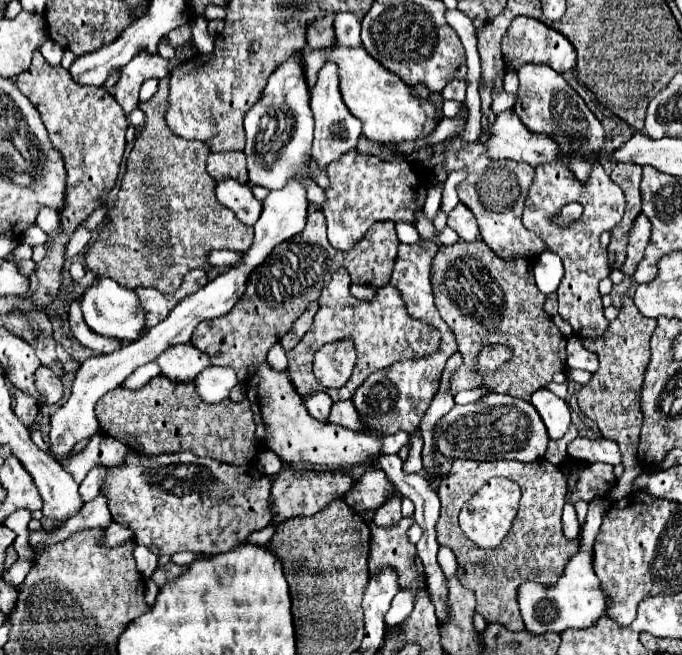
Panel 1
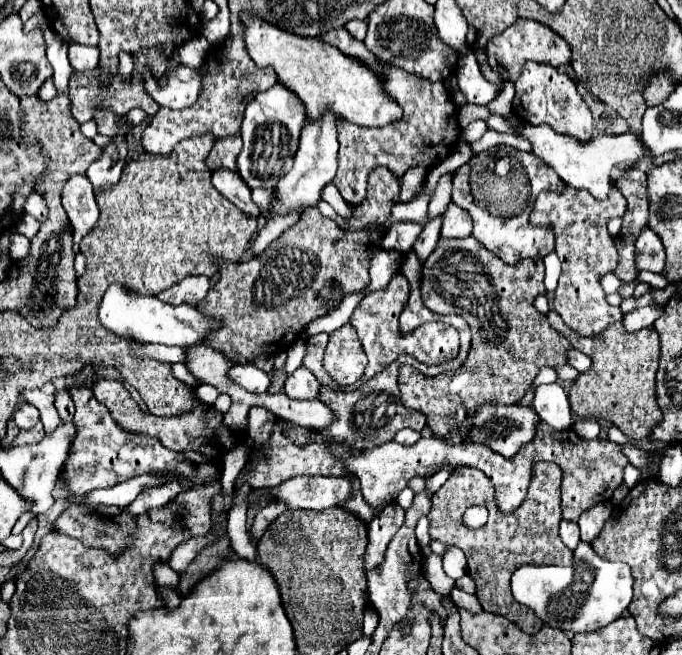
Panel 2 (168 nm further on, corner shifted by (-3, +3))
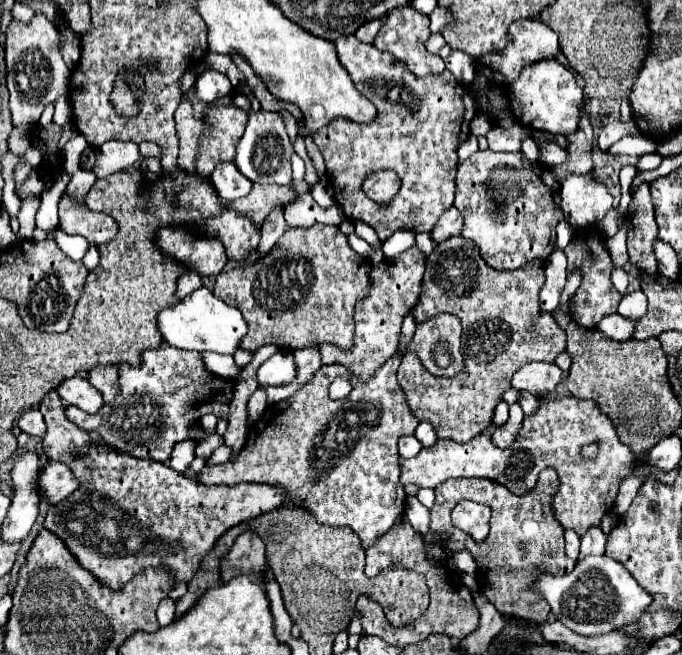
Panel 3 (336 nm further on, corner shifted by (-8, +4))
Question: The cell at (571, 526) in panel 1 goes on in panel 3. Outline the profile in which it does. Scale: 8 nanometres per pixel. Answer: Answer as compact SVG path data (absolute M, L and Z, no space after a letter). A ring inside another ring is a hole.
M566 530L566 554L572 560L578 560L578 554L580 554L580 536L574 530Z

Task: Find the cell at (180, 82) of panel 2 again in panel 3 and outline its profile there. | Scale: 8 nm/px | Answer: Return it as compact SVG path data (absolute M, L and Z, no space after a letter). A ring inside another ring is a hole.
M204 70L202 74L198 74L194 84L194 96L200 102L212 102L218 96L226 96L226 92L232 92L228 76L214 70Z

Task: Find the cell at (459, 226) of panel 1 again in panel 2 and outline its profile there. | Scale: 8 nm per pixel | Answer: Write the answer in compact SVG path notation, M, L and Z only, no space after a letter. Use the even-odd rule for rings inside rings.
M449 203L445 215L443 215L443 225L441 225L441 237L469 237L471 235L471 217L465 213L465 209L459 209L457 205Z

